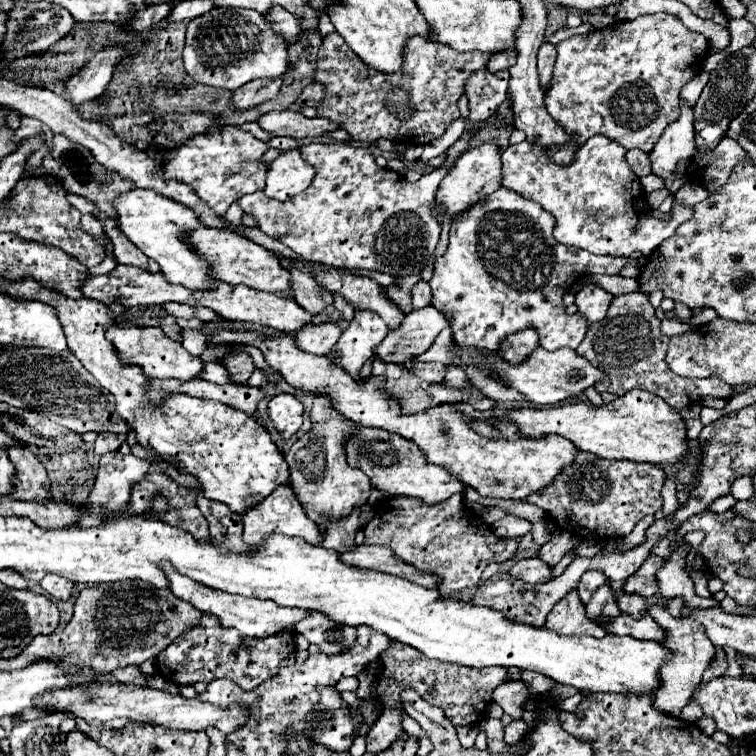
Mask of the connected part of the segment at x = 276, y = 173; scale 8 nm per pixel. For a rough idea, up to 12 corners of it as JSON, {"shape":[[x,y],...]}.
{"shape":[[281,150],[269,164],[265,194],[289,200],[315,168],[299,150]]}

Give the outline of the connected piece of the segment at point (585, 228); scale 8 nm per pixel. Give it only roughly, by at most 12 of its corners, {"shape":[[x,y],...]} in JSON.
{"shape":[[589,138],[571,166],[509,146],[503,186],[591,254],[649,256],[693,210],[651,216],[625,148]]}

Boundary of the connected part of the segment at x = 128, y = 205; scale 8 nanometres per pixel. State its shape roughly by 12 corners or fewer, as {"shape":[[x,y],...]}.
{"shape":[[149,188],[117,196],[121,232],[191,290],[215,284],[181,238],[195,212]]}

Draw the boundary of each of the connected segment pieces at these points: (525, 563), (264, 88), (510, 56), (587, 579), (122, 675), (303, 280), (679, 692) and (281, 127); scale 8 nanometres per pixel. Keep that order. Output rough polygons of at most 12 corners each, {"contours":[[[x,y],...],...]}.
{"contours":[[[539,558],[519,560],[509,576],[541,584],[551,568]],[[281,78],[253,80],[233,94],[233,106],[251,108],[279,94]],[[517,50],[497,52],[489,58],[487,70],[505,70],[513,66]],[[597,570],[581,576],[577,590],[583,604],[603,582],[605,576]],[[137,666],[111,672],[113,682],[145,686],[145,676]],[[293,270],[293,296],[311,314],[333,298],[313,276]],[[649,614],[673,652],[653,706],[681,716],[717,650],[697,620]],[[293,110],[269,112],[257,124],[271,136],[295,140],[321,136],[339,126]]]}

